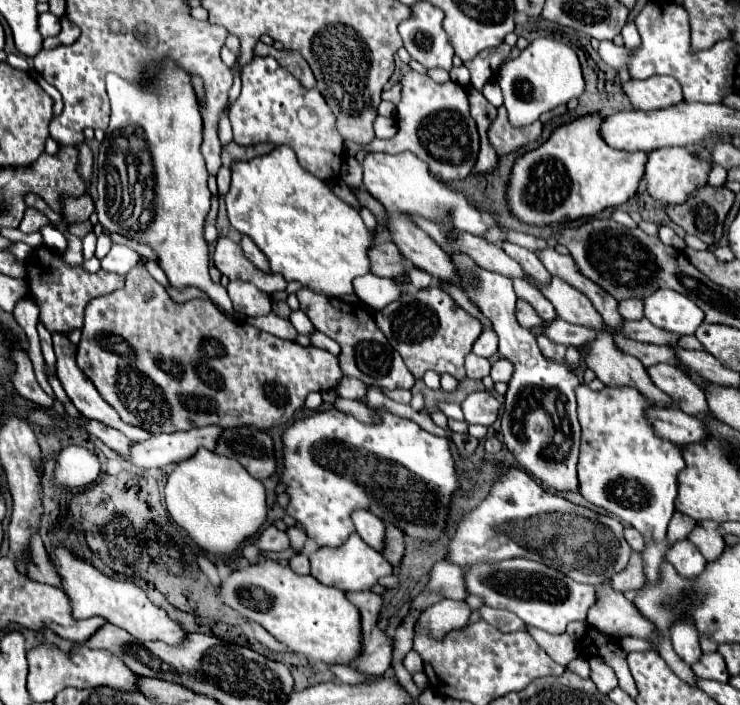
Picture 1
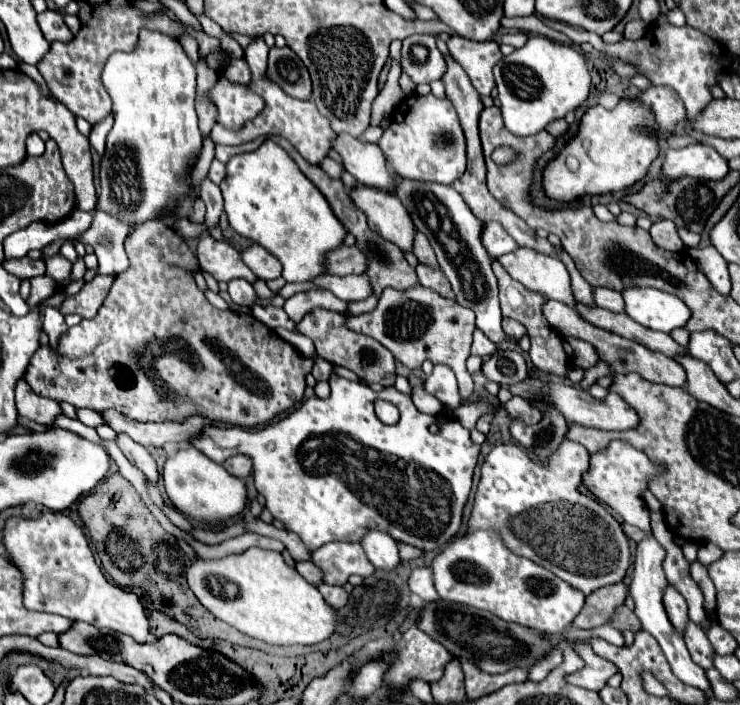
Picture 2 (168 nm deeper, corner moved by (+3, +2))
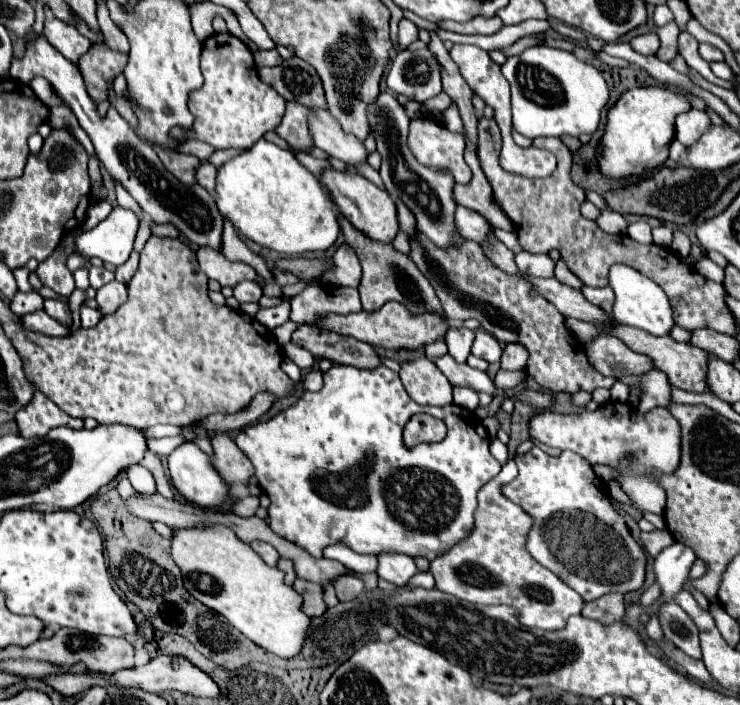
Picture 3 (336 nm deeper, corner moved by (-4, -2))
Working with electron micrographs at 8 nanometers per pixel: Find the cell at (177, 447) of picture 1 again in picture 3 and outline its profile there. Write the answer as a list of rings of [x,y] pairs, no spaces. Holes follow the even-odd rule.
[[[333,364],[323,374],[323,378],[325,378],[325,384],[319,392],[305,392],[297,404],[289,406],[287,410],[279,412],[275,418],[271,418],[267,422],[259,422],[259,424],[243,428],[235,438],[239,450],[255,466],[255,476],[259,480],[261,490],[271,500],[271,504],[269,504],[269,526],[273,528],[273,532],[277,532],[285,540],[295,542],[297,546],[305,548],[311,556],[323,556],[323,548],[327,548],[329,544],[335,544],[335,542],[341,542],[359,554],[381,554],[381,552],[393,550],[393,552],[403,552],[407,556],[425,556],[427,560],[435,560],[437,556],[445,554],[453,544],[457,544],[457,540],[465,538],[471,532],[473,514],[477,508],[477,492],[483,484],[487,484],[501,470],[501,464],[489,452],[489,434],[487,434],[485,426],[481,424],[481,420],[477,418],[477,414],[467,410],[467,408],[455,406],[455,404],[445,406],[445,408],[435,408],[435,418],[441,418],[447,424],[447,438],[437,442],[437,444],[417,444],[413,448],[407,448],[403,438],[401,438],[405,424],[409,422],[409,418],[413,414],[429,412],[427,408],[431,408],[431,406],[415,404],[407,396],[405,388],[399,380],[399,374],[395,374],[393,370],[389,370],[385,366],[375,368],[375,370],[359,370],[359,368],[345,366],[345,364]]]

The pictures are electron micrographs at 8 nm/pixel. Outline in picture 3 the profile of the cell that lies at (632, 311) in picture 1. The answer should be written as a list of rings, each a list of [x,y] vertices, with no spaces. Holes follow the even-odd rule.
[[[583,286],[581,292],[585,294],[587,300],[591,300],[595,306],[603,308],[605,312],[611,312],[613,310],[613,300],[615,300],[615,294],[609,286],[605,288],[591,288],[591,286]]]

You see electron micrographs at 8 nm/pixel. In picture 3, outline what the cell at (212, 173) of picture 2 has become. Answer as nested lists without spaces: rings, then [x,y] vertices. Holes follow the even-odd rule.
[[[203,162],[197,170],[197,182],[215,196],[215,182],[217,182],[217,168],[211,162]]]

